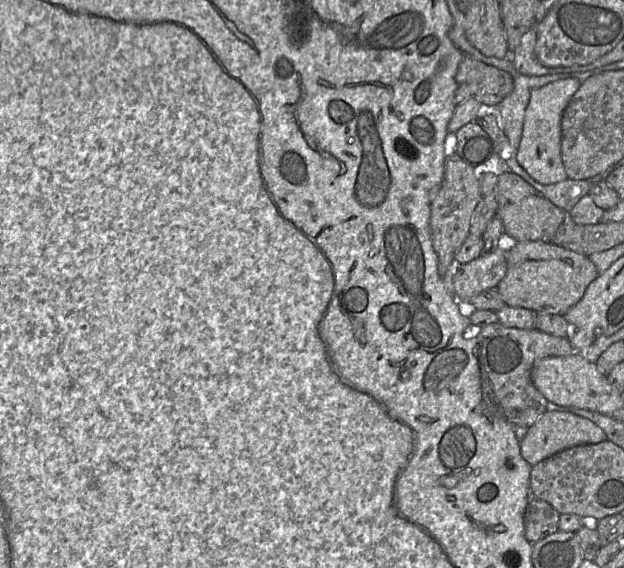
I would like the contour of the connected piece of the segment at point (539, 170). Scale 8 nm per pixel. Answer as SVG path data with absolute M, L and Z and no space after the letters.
M564 78L534 90L526 108L522 138L517 151L518 163L541 184L555 184L568 178L561 156L561 119L573 95L580 87L577 78Z

